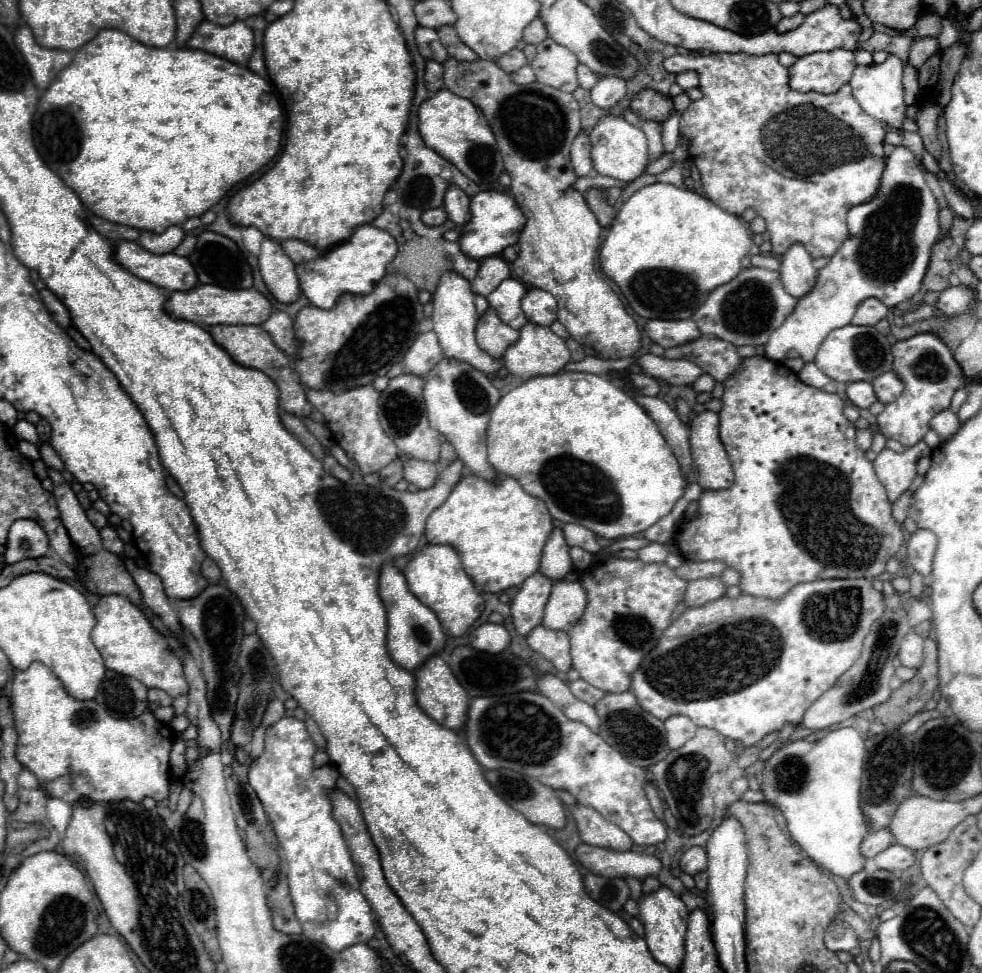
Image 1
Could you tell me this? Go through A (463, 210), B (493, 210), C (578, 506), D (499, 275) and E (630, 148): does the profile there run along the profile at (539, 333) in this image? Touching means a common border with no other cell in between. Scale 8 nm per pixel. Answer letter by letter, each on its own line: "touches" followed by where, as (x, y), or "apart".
A: apart
B: apart
C: touches (540, 375)
D: apart
E: apart

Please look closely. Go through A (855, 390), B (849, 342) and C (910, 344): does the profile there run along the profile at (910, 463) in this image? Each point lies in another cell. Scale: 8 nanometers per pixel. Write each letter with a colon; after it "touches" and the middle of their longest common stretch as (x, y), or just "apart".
A: apart
B: apart
C: touches (914, 444)

